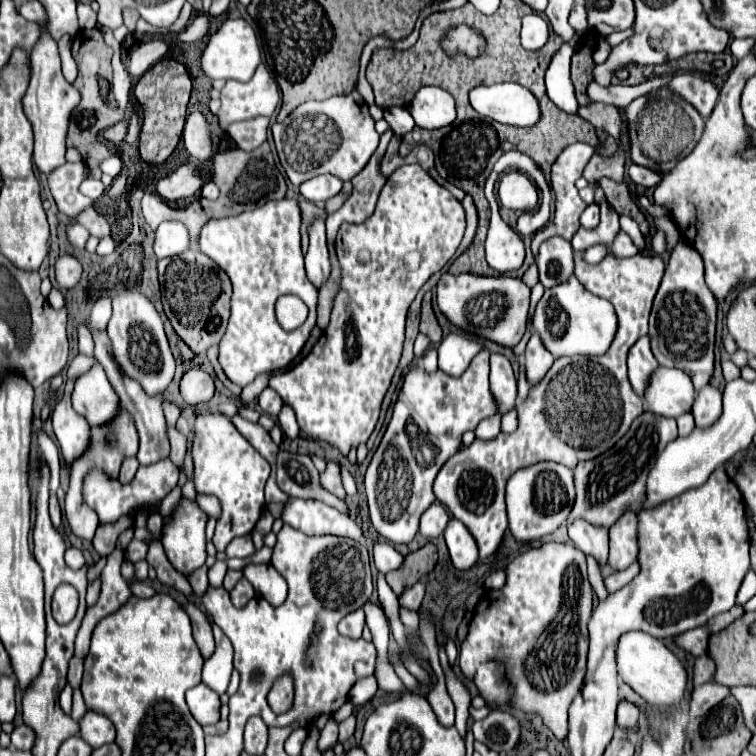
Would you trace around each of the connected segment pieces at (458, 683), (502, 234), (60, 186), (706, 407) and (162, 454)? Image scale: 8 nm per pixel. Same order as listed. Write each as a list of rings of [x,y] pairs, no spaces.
[[[444,647],[439,649],[439,659],[442,668],[444,668],[448,694],[450,694],[452,702],[454,702],[454,706],[456,706],[456,724],[454,726],[456,726],[456,730],[462,734],[462,738],[465,740],[468,708],[470,708],[470,694],[468,694],[466,684],[458,678],[458,674],[452,672]]]
[[[496,200],[490,202],[490,228],[486,236],[486,262],[496,272],[518,270],[524,262],[524,244],[520,236],[500,218]]]
[[[82,162],[64,164],[56,170],[52,170],[52,174],[48,174],[50,192],[56,200],[58,210],[66,216],[76,216],[84,208],[94,204],[90,198],[80,194],[80,190],[78,190],[80,180],[84,180],[84,164]]]
[[[712,384],[698,390],[692,406],[692,414],[696,418],[696,426],[710,426],[722,414],[722,392]]]
[[[96,332],[94,334],[94,342],[96,342],[96,348],[94,348],[94,358],[102,364],[112,388],[116,390],[118,398],[120,398],[120,404],[124,406],[124,410],[128,410],[128,414],[134,418],[134,424],[136,424],[136,430],[138,430],[138,438],[140,438],[140,450],[138,450],[138,462],[142,466],[146,464],[154,464],[158,460],[164,460],[168,458],[170,454],[170,442],[168,442],[168,434],[166,434],[166,420],[164,420],[164,412],[162,412],[162,396],[148,396],[142,386],[136,382],[136,380],[130,380],[122,374],[120,366],[116,366],[112,354],[110,354],[110,342],[108,342],[108,336],[106,332]]]

